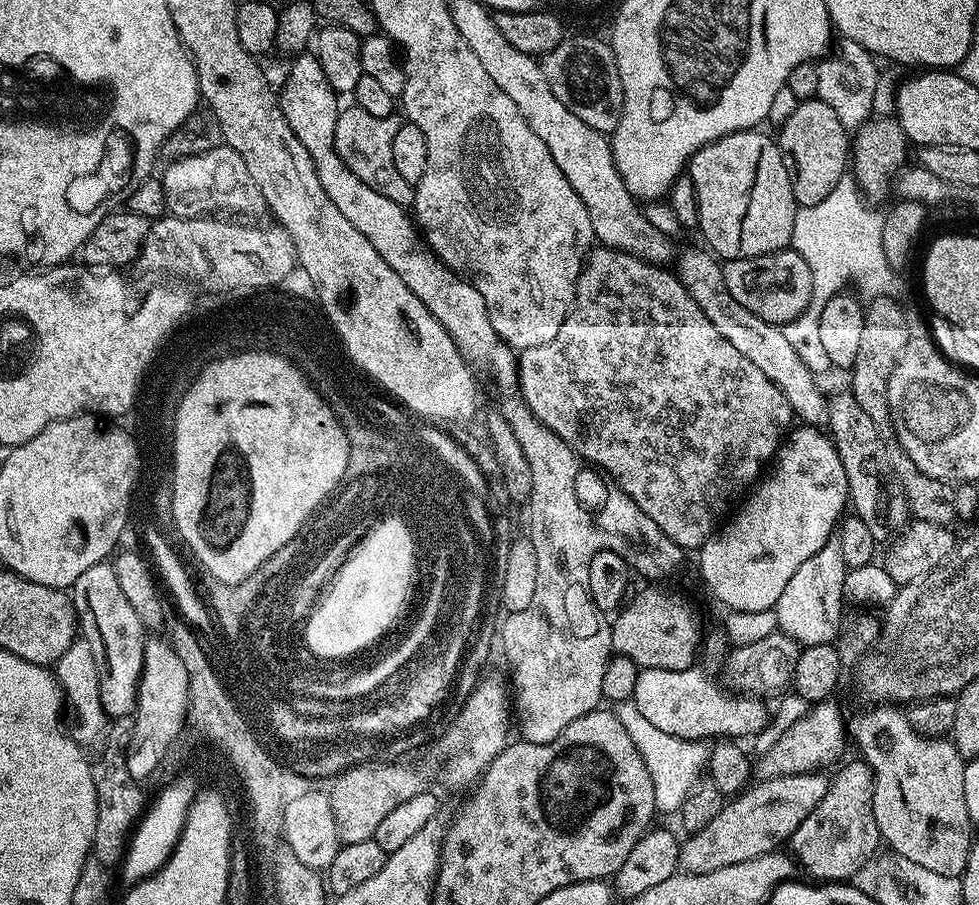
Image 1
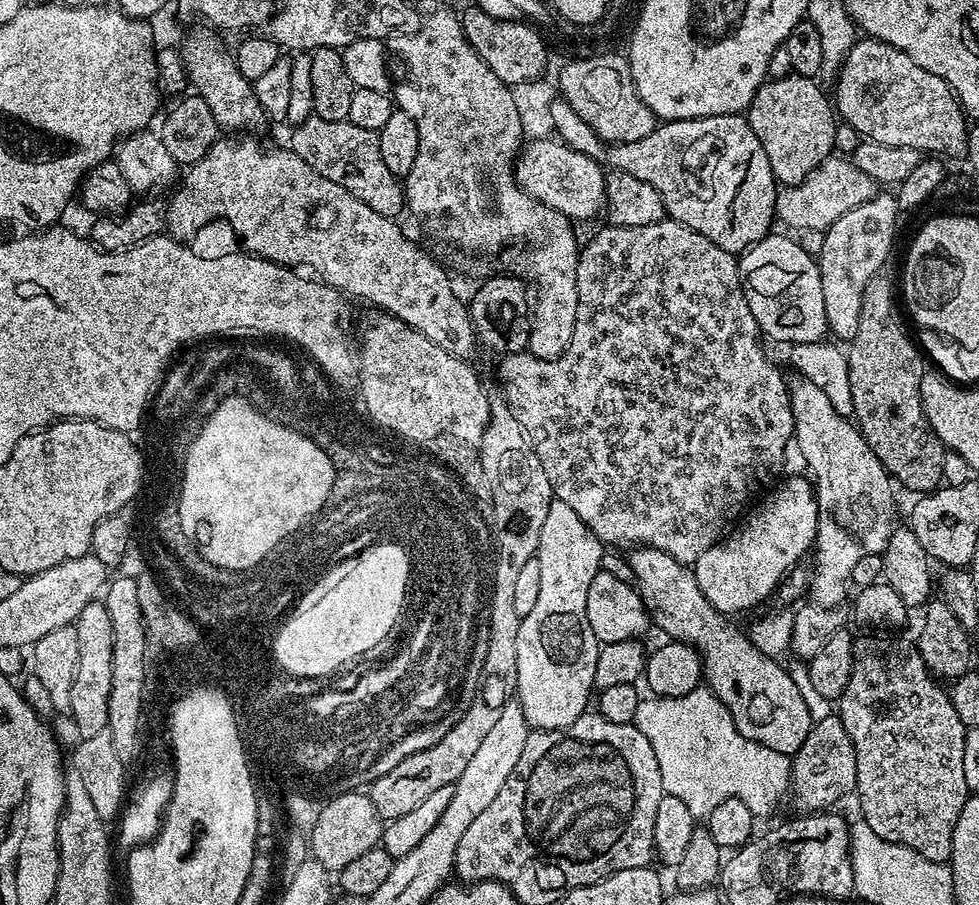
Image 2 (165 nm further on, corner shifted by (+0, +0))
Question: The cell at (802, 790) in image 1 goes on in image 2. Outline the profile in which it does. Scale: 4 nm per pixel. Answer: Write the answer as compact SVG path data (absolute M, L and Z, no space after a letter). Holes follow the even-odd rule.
M839 715L824 716L815 721L802 746L792 761L790 801L800 814L815 814L831 809L843 796L851 797L856 791L856 755L854 742L846 734Z

